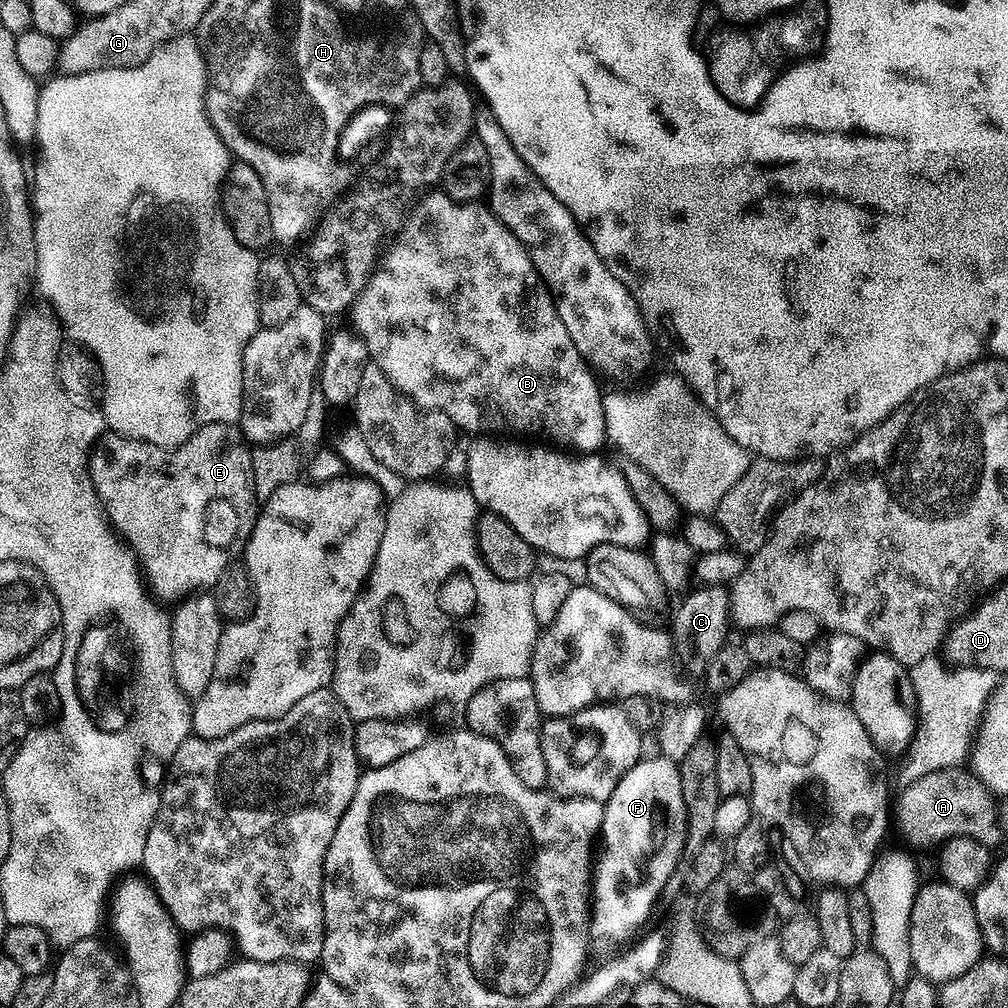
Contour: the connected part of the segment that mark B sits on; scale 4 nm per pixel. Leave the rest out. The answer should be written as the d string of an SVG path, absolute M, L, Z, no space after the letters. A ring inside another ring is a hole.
M428 190L411 205L392 241L393 244L388 244L386 251L379 257L378 267L371 273L362 291L356 295L350 315L352 324L356 327L355 335L362 342L366 342L369 361L380 367L382 374L386 374L389 382L403 396L408 397L421 410L446 414L446 418L450 418L450 422L454 422L461 433L476 432L472 434L527 438L529 441L543 442L572 454L596 454L601 451L600 447L605 447L604 397L602 388L596 385L596 380L592 377L593 369L578 350L578 346L574 346L570 334L566 334L566 326L562 326L555 299L544 285L536 267L532 265L528 249L522 242L518 242L518 238L514 238L512 231L493 214L491 208L480 202L451 200L443 190Z

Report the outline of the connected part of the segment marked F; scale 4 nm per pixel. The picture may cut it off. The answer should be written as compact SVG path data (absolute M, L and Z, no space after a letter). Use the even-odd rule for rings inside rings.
M656 754L653 760L641 758L634 767L631 768L620 779L618 786L614 786L614 794L604 804L604 826L602 829L602 844L604 840L604 849L599 849L598 855L594 860L594 875L592 878L592 898L590 901L590 932L593 937L605 936L608 940L616 940L619 936L626 936L634 931L636 926L645 918L646 914L653 911L657 898L662 894L663 888L673 879L676 867L681 867L682 857L685 855L685 840L687 838L687 818L686 806L682 800L682 785L679 782L680 770L675 760L669 760L663 754Z

